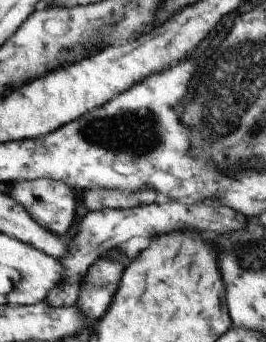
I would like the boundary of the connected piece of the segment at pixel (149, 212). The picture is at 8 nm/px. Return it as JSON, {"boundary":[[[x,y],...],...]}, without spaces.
{"boundary":[[[176,201],[164,203],[162,207],[154,205],[138,205],[132,209],[100,209],[92,210],[86,213],[80,221],[78,221],[78,231],[72,237],[70,245],[68,245],[68,253],[60,259],[62,261],[62,269],[66,273],[66,277],[62,277],[62,285],[54,285],[54,289],[50,289],[44,301],[50,307],[71,307],[75,306],[78,296],[78,285],[82,281],[82,275],[86,273],[86,269],[98,259],[102,257],[108,249],[114,249],[118,245],[122,245],[124,241],[128,241],[130,237],[150,237],[160,235],[160,233],[168,233],[174,229],[198,229],[198,231],[212,231],[212,233],[228,233],[228,231],[238,231],[244,227],[244,217],[228,207],[222,205],[212,205],[212,203],[196,203],[196,205],[182,205]]]}

